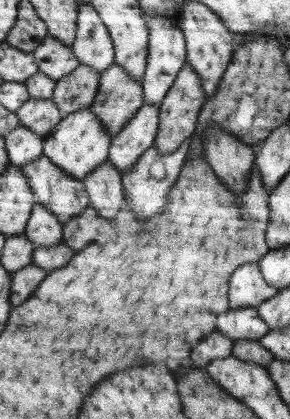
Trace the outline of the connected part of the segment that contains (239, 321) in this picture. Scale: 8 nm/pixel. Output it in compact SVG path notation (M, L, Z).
M253 308L231 309L229 314L223 314L223 318L219 318L219 332L223 332L233 343L237 340L258 341L269 330L265 320Z

